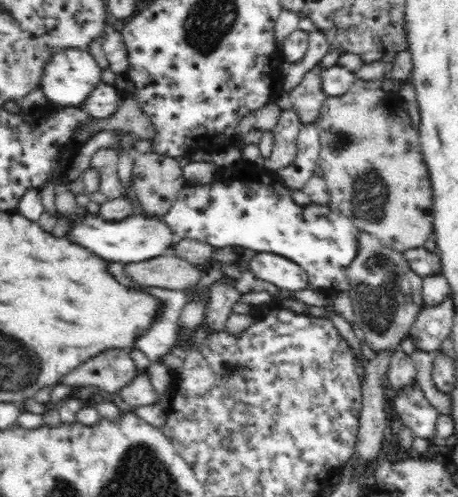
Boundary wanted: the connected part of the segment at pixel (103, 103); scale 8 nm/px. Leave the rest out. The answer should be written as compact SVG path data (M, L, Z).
M100 82L92 89L81 107L91 118L101 119L114 114L121 102L122 97L114 85Z

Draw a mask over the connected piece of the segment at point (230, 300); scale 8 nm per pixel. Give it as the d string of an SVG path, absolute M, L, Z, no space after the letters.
M224 275L209 287L209 300L205 310L203 326L209 332L225 329L226 320L232 314L232 306L238 302L241 292L236 289L236 279Z

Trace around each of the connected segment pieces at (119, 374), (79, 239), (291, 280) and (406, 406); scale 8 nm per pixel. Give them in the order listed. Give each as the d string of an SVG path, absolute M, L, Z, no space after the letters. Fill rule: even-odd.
M106 350L78 370L61 378L66 386L97 386L101 392L119 393L138 374L134 360L124 350Z
M87 211L81 219L71 219L70 229L64 237L70 242L83 246L105 261L137 264L149 258L170 254L170 248L174 244L172 243L174 239L172 231L161 218L132 215L119 221L108 221L98 214L90 214Z
M272 252L256 253L249 266L256 278L274 283L277 288L292 292L310 288L306 271L282 255Z
M414 383L408 385L393 395L394 406L402 424L412 429L414 437L419 436L430 440L436 433L435 424L438 420L438 410L430 405L422 388Z

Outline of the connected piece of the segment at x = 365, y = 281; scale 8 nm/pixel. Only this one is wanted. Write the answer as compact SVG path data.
M358 234L359 249L347 270L348 291L356 324L364 331L372 351L396 352L411 330L420 310L425 307L422 296L423 277L410 270L404 252L388 248L374 235Z

